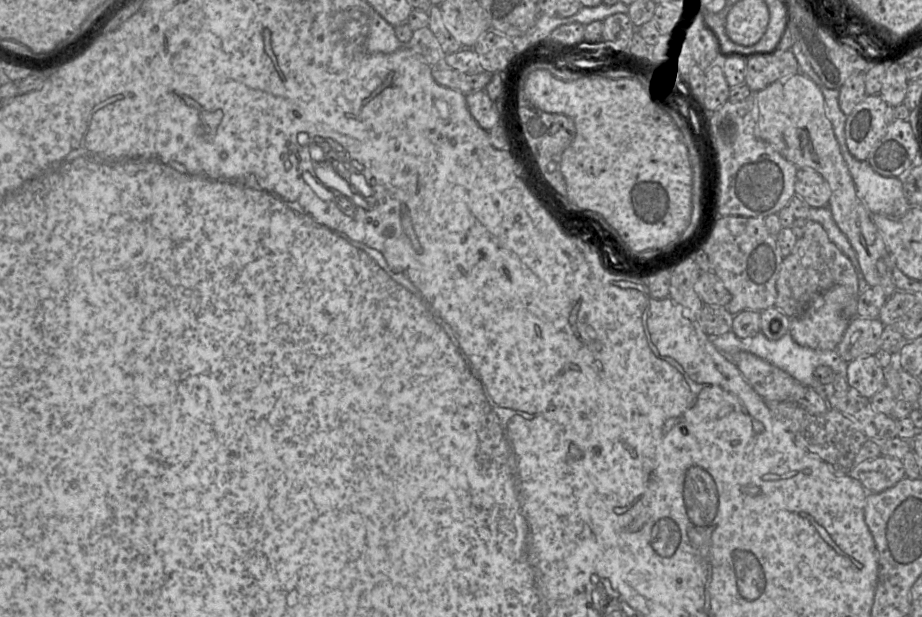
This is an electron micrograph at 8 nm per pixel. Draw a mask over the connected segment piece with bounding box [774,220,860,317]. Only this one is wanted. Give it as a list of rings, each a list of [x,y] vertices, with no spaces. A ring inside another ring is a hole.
[[[807,220],[803,236],[797,239],[791,253],[782,260],[774,307],[788,317],[797,317],[814,299],[835,285],[846,286],[854,294],[860,294],[858,276],[851,261],[829,239],[820,224]]]

